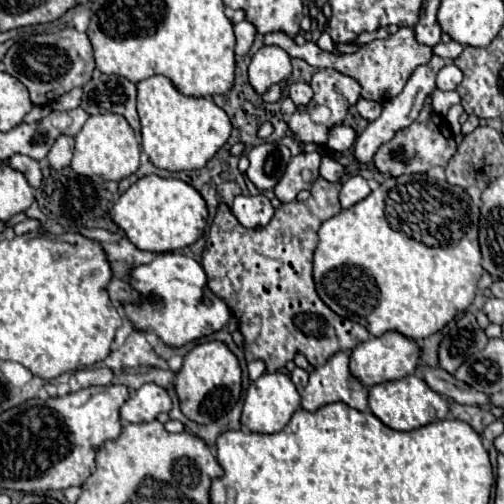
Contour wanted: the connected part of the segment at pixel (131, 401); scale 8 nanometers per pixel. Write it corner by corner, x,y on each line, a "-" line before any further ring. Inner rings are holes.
147,383
125,401
121,407
121,419
129,423
147,423
153,421
159,413
169,413
171,407
173,401
167,389
155,383

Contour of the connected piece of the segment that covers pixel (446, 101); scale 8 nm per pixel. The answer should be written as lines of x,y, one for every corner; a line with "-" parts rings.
437,89
433,93
432,106
436,113
441,117
446,117
451,106
459,104
461,98
459,94
455,92
437,92

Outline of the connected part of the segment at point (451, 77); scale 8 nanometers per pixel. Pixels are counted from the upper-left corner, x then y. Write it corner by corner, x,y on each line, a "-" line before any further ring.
447,63
439,73
437,73
437,89
443,89
443,91
451,91
455,89
463,79
463,73
461,69
455,65
455,63

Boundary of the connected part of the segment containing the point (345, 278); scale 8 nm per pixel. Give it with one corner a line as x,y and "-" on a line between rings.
401,175
401,177
385,179
379,189
371,191
365,199
361,199
359,203
355,203
349,209
343,209
339,215
327,219
321,225
321,229
319,229
319,245
317,245
315,261
313,261
313,267
315,267
313,269
313,277
315,277
315,287
317,287
319,297
337,315
363,325
375,337
383,335
385,331
399,331
399,333
419,341
419,339
425,339
425,337
429,337
429,335
433,335
437,331
441,331
457,313
465,311
473,303
475,291
477,291
477,281
479,281
479,277
483,273
479,249
481,249
479,247
479,207
465,193
465,189
461,189
457,185
451,185
447,181
439,181
439,179
429,177
429,175

